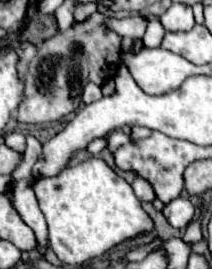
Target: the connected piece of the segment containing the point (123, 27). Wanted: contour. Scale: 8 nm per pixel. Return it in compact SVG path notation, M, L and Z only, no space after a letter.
M123 17L123 19L107 19L105 21L107 31L115 31L119 37L129 37L129 39L141 39L145 29L147 29L147 19L145 17Z

